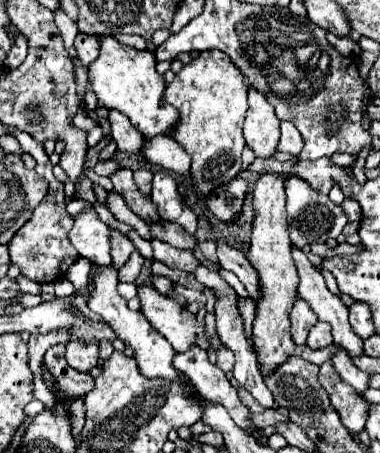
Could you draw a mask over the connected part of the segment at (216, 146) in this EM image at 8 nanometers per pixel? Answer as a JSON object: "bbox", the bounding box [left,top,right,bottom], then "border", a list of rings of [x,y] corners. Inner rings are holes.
{"bbox":[163,51,247,207],"border":[[[205,51],[199,53],[191,63],[187,63],[175,79],[167,85],[163,93],[165,103],[173,105],[179,111],[179,121],[175,123],[171,137],[185,147],[185,151],[191,155],[191,169],[189,177],[183,179],[183,183],[177,187],[179,193],[187,199],[187,203],[193,207],[197,201],[205,201],[219,185],[229,183],[231,179],[237,177],[241,171],[241,153],[245,147],[241,123],[247,113],[247,83],[241,71],[233,65],[233,61],[223,53],[223,51]]]}

